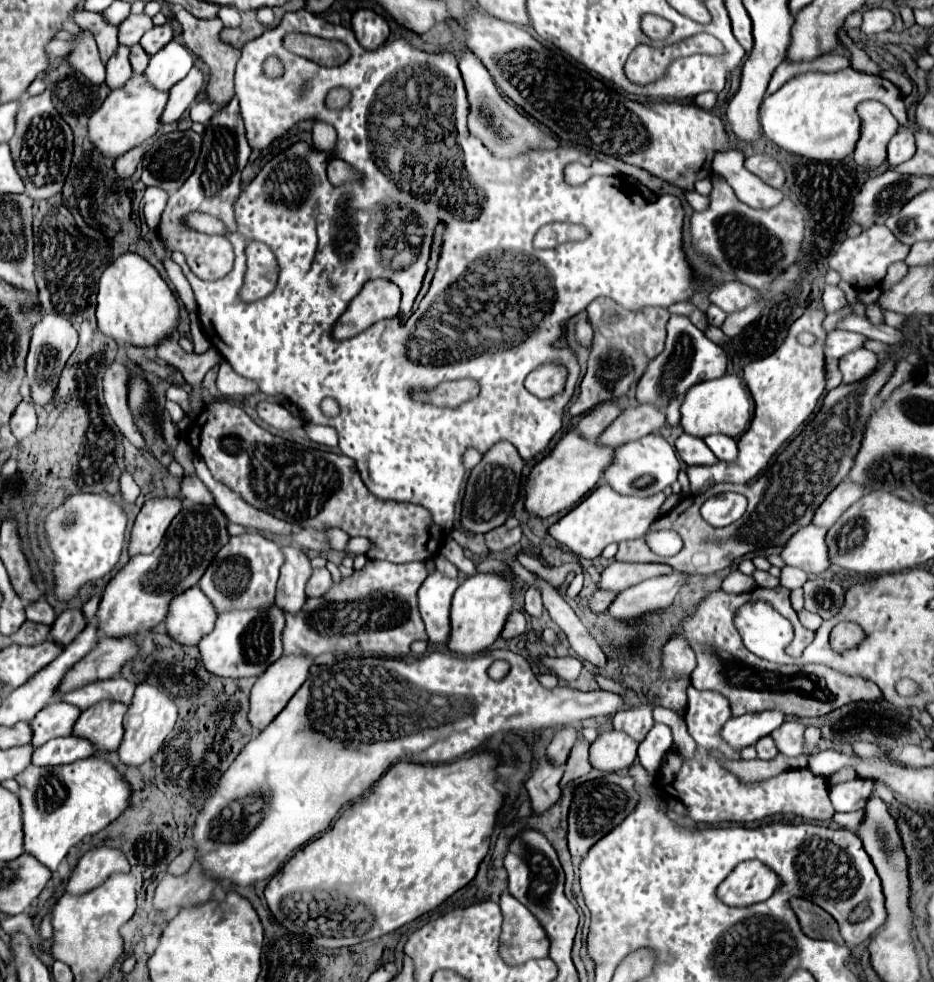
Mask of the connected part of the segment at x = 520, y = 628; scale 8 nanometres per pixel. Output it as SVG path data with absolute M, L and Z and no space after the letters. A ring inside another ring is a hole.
M512 611L510 619L506 619L506 627L502 629L500 637L502 639L512 639L512 637L520 637L526 631L526 617L522 611Z

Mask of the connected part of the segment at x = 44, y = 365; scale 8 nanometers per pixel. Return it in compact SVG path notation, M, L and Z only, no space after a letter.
M48 313L42 317L40 323L34 325L30 353L28 353L28 361L26 361L26 373L28 373L28 381L30 381L32 403L36 403L40 407L54 403L54 393L58 387L60 373L62 373L66 361L70 359L70 355L74 353L76 345L78 345L78 333L72 327L72 323L68 319L64 319L62 315Z

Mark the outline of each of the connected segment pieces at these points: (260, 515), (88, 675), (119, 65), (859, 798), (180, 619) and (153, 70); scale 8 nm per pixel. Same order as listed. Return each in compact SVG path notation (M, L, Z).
M204 461L196 463L196 475L200 477L200 481L204 481L204 485L214 495L216 505L222 509L222 513L232 523L238 523L238 525L248 527L248 529L268 531L268 533L278 535L278 537L290 537L292 535L292 525L290 523L280 521L280 519L272 517L270 513L264 513L264 511L248 505L244 499L238 497L238 493L234 493L230 487L222 485L220 481L216 481L212 477L212 473L208 471L208 467L206 467Z
M100 635L98 647L90 651L84 659L80 659L66 675L62 677L62 683L56 687L54 697L62 695L62 691L72 691L74 687L82 687L82 683L90 683L94 679L110 679L120 673L122 665L128 663L138 653L138 645L134 637L122 637L122 639L110 639Z
M120 45L116 55L108 61L106 65L106 85L110 89L118 89L122 87L122 83L126 83L132 75L132 67L130 67L130 61L128 61L128 55L130 55L130 49Z
M852 779L830 787L830 801L836 811L858 811L864 809L874 789L872 779Z
M192 587L170 601L170 613L166 615L168 635L182 645L198 645L198 641L214 629L216 611L206 595Z
M170 41L166 47L162 47L156 55L150 57L150 63L144 69L144 75L154 89L170 91L174 83L186 77L192 65L194 63L192 63L190 51L182 43Z

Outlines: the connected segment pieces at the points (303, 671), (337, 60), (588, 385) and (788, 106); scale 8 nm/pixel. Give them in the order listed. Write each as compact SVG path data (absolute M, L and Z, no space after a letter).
M288 655L278 659L276 663L272 663L254 683L252 691L250 691L250 711L248 711L248 719L250 725L254 729L254 735L260 733L264 727L268 727L274 717L286 707L286 703L292 699L292 695L300 689L300 685L306 681L308 677L308 669L310 669L310 659L304 655Z
M302 33L286 35L284 47L320 65L342 65L348 59L348 47L344 43L326 41L326 39L310 39L310 37L306 39Z
M598 297L588 305L588 319L594 327L594 343L588 359L588 371L580 383L580 397L572 403L570 415L582 415L604 401L620 399L646 373L648 363L664 351L668 313L662 307L650 307L640 313L624 311L608 297Z
M852 67L838 73L806 71L782 85L774 95L768 95L760 105L760 125L764 135L780 149L818 161L848 157L860 135L860 119L856 105L860 101L894 97L894 117L904 127L908 121L902 93L894 83L880 75L858 73Z

